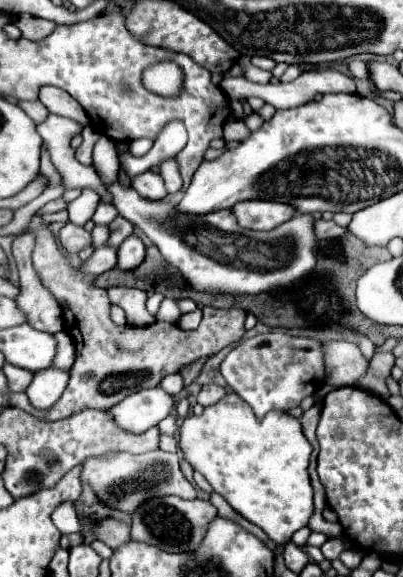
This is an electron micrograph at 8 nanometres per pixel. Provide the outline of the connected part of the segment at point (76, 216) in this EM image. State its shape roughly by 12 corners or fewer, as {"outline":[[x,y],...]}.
{"outline":[[83,188],[67,204],[69,220],[83,226],[95,214],[99,194]]}

